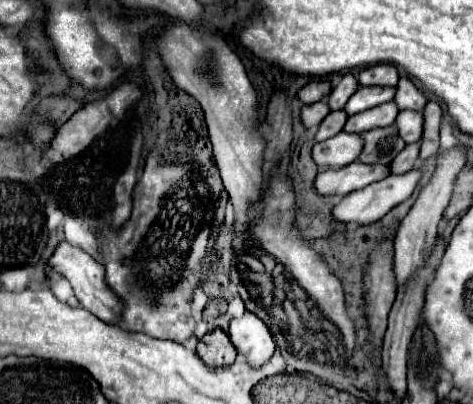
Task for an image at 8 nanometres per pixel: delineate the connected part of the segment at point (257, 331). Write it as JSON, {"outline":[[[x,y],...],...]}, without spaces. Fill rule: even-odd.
{"outline":[[[248,311],[240,319],[230,321],[228,335],[238,351],[248,353],[248,363],[254,367],[266,363],[276,347],[266,323]]]}

